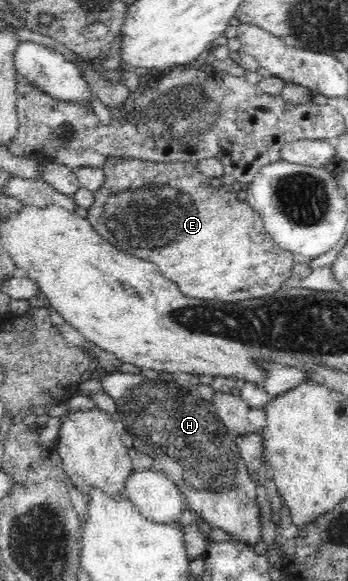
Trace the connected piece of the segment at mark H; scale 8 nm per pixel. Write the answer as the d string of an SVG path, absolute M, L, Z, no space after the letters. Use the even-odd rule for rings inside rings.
M114 371L107 373L101 380L103 384L103 392L108 394L110 398L113 398L116 404L116 418L113 419L116 431L118 434L123 434L128 432L134 437L134 450L141 451L147 456L153 459L153 463L162 473L166 474L168 480L172 480L179 490L182 492L182 495L185 496L185 499L188 500L186 503L186 508L192 510L194 514L198 514L198 518L201 518L201 522L206 522L206 526L211 526L213 528L223 529L224 533L227 533L227 536L234 538L238 542L242 542L244 545L253 547L254 544L258 544L261 541L262 526L260 525L260 507L258 507L255 481L251 478L251 474L247 469L245 461L241 458L239 454L237 443L234 438L232 438L222 424L220 417L216 415L215 406L210 402L205 401L201 396L196 393L191 392L188 389L184 389L181 386L176 386L175 382L164 381L161 379L150 379L142 376L141 374L132 374L124 373L121 371Z

